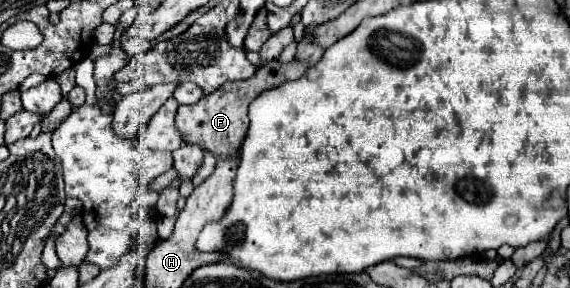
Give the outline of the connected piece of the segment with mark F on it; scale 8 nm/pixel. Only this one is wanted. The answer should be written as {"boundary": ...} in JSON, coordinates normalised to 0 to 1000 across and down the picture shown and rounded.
{"boundary":[[[477,208],[463,229],[456,229],[439,278],[389,292],[389,306],[354,333],[351,354],[333,361],[333,368],[316,368],[312,396],[309,396],[309,438],[323,465],[323,493],[344,493],[358,521],[375,528],[379,542],[411,535],[421,514],[421,500],[432,472],[432,451],[435,451],[439,354],[463,313],[474,313],[474,306],[481,306],[495,285],[505,285],[505,278],[526,271],[537,243],[540,243],[540,222],[526,215],[526,208],[512,208],[502,222],[495,222],[491,208]]]}

